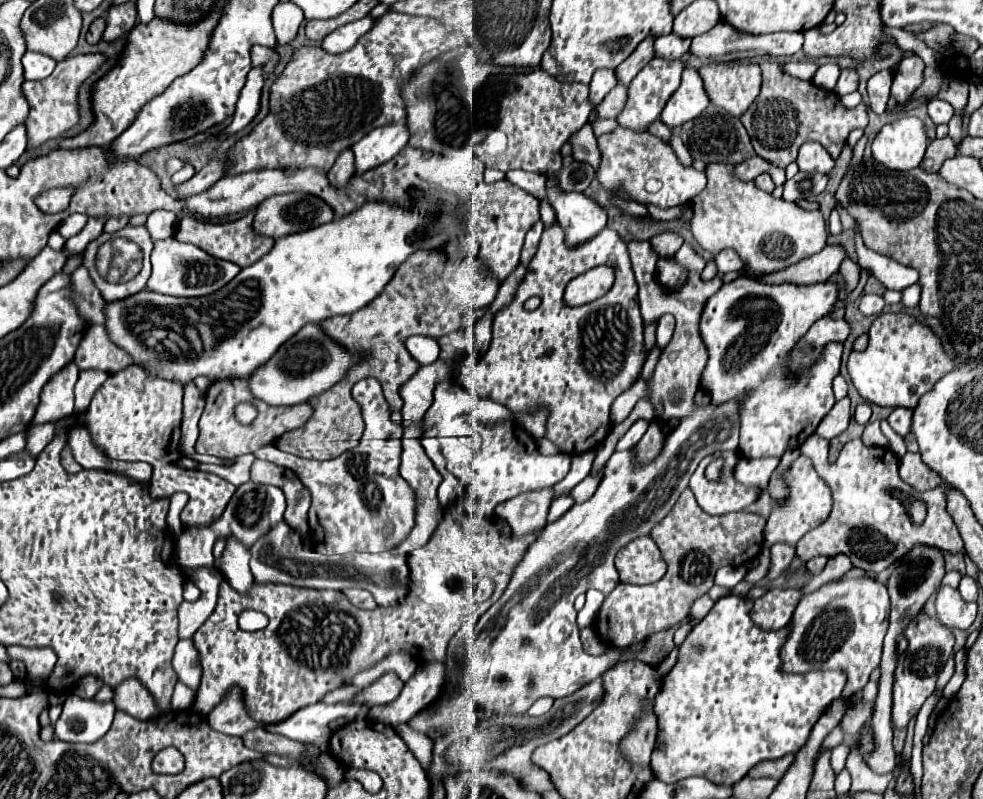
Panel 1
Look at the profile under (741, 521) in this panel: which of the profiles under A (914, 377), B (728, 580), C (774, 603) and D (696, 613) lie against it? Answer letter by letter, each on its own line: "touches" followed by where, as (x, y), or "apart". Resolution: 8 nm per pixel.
A: apart
B: touches (727, 565)
C: apart
D: touches (693, 603)

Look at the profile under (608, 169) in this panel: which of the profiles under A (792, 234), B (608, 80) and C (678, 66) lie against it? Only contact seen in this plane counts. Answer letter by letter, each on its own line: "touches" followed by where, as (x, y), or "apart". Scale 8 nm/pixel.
A: touches (702, 190)
B: apart
C: touches (632, 128)

